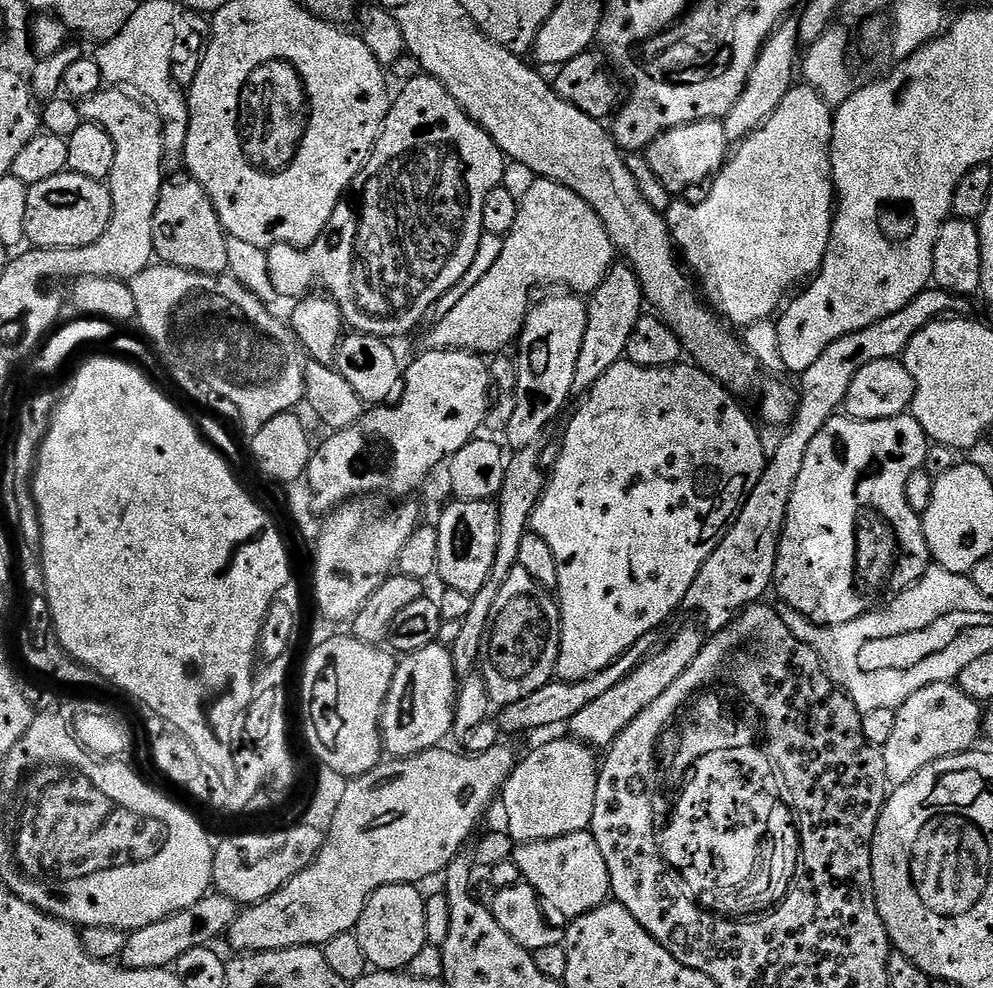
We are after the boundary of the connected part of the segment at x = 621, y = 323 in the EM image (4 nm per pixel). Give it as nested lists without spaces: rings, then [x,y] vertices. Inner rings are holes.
[[[613,263],[608,269],[608,277],[596,287],[587,301],[588,329],[582,338],[582,350],[578,350],[578,366],[574,366],[573,393],[587,394],[592,387],[619,360],[625,359],[626,342],[630,333],[638,326],[638,318],[645,311],[644,291],[636,277],[636,271],[627,263]]]

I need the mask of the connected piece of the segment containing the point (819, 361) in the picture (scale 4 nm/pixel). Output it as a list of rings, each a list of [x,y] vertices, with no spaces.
[[[929,286],[909,304],[902,306],[902,310],[862,330],[854,330],[817,351],[820,353],[813,358],[812,365],[800,376],[796,414],[792,417],[791,427],[785,431],[789,432],[777,439],[770,459],[765,463],[762,478],[758,478],[758,486],[754,486],[748,501],[737,512],[736,523],[726,538],[722,538],[718,550],[714,550],[714,554],[706,558],[702,570],[698,570],[698,578],[694,578],[694,586],[690,586],[684,599],[683,607],[700,612],[704,619],[703,627],[709,633],[721,632],[733,624],[745,608],[763,601],[767,597],[764,595],[773,587],[780,535],[784,533],[784,519],[788,513],[790,494],[794,494],[794,482],[798,482],[798,474],[802,470],[802,458],[806,458],[806,450],[810,450],[814,434],[818,434],[818,430],[822,430],[822,426],[826,426],[826,422],[830,422],[830,418],[844,408],[854,374],[858,374],[862,366],[870,366],[870,362],[903,357],[910,338],[914,338],[918,330],[934,320],[967,313],[964,311],[968,304],[965,297],[953,296],[943,288]]]

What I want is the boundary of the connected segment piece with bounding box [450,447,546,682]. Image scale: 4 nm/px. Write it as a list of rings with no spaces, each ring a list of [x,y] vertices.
[[[535,447],[521,448],[515,453],[516,456],[507,461],[504,470],[504,485],[498,497],[500,510],[500,525],[498,526],[498,554],[494,558],[492,576],[472,597],[470,614],[461,623],[455,640],[451,641],[450,649],[453,656],[453,664],[457,681],[463,681],[473,676],[474,671],[480,662],[480,648],[484,645],[484,635],[488,633],[488,619],[490,610],[494,610],[494,598],[498,598],[498,590],[502,590],[502,582],[510,574],[512,568],[517,567],[518,549],[521,546],[522,538],[530,530],[532,512],[536,503],[544,494],[546,483],[546,464],[540,461]]]

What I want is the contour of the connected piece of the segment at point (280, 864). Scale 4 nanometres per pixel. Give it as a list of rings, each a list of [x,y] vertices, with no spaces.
[[[315,823],[312,824],[296,824],[269,836],[260,832],[244,832],[241,836],[226,837],[221,844],[219,841],[215,845],[212,871],[215,891],[226,894],[238,906],[251,906],[286,887],[290,878],[302,874],[302,870],[309,868],[324,849],[325,833]]]

